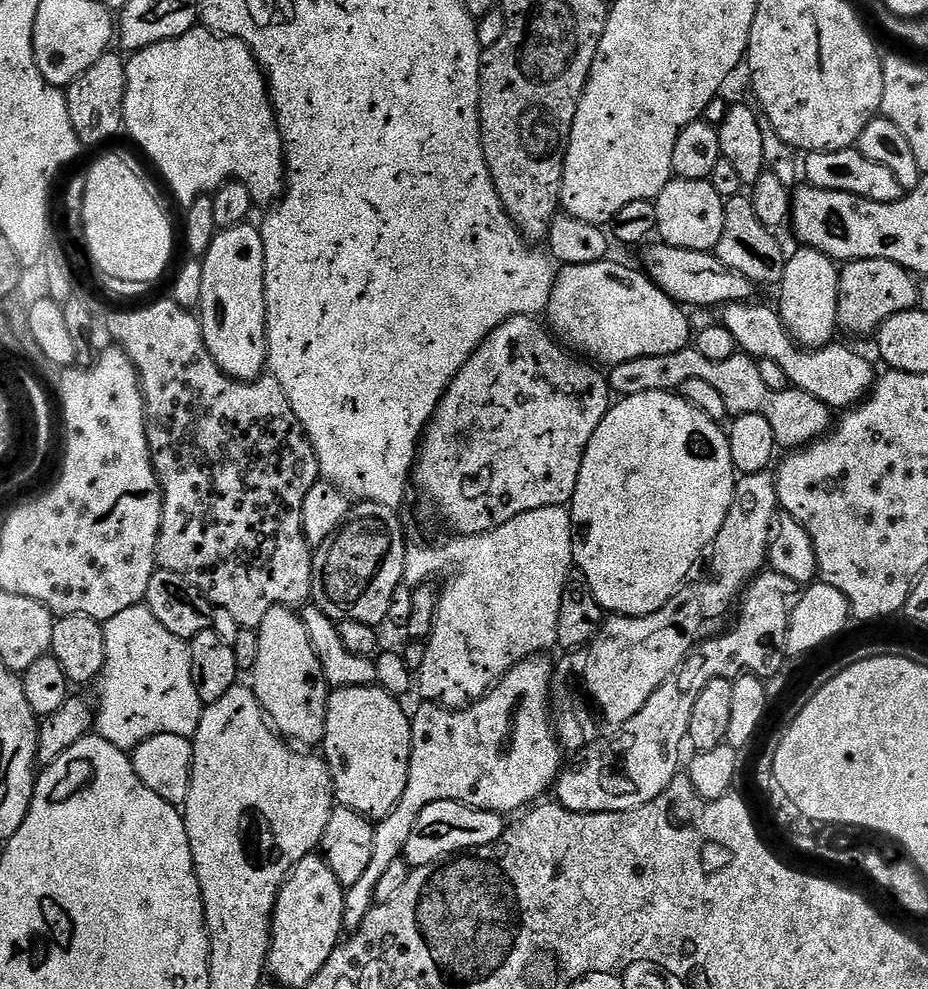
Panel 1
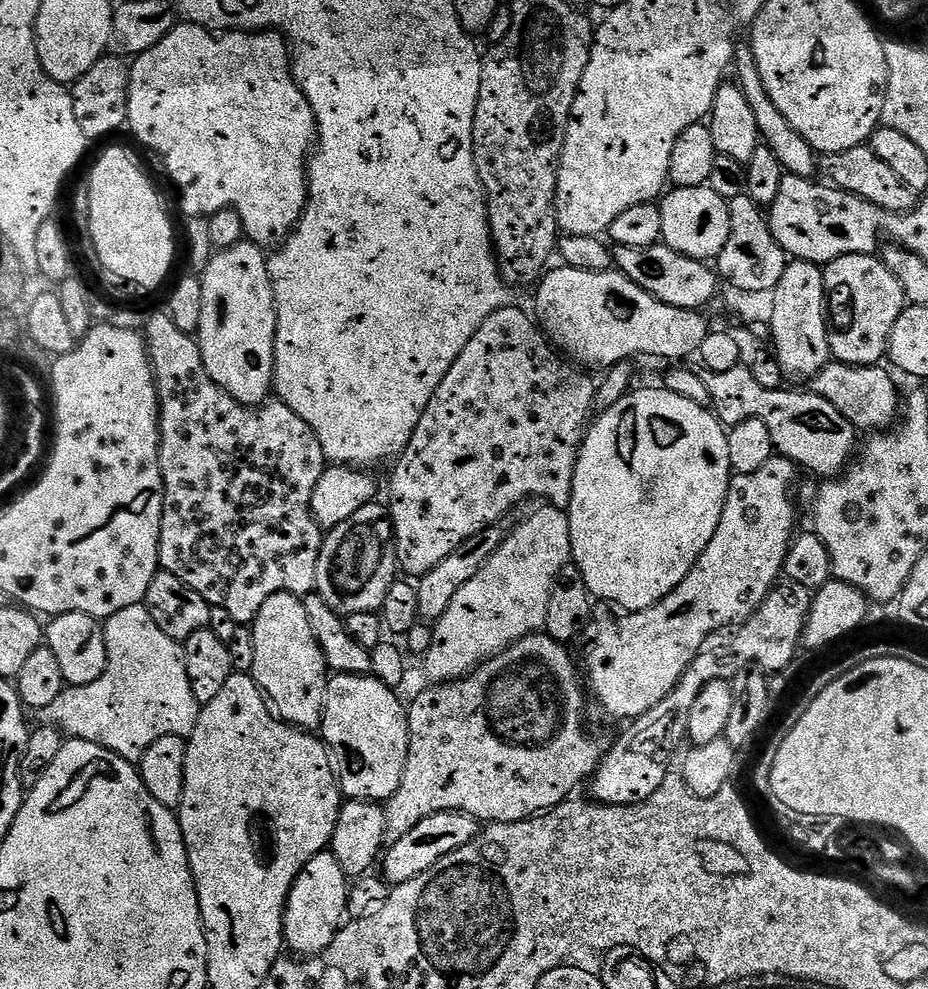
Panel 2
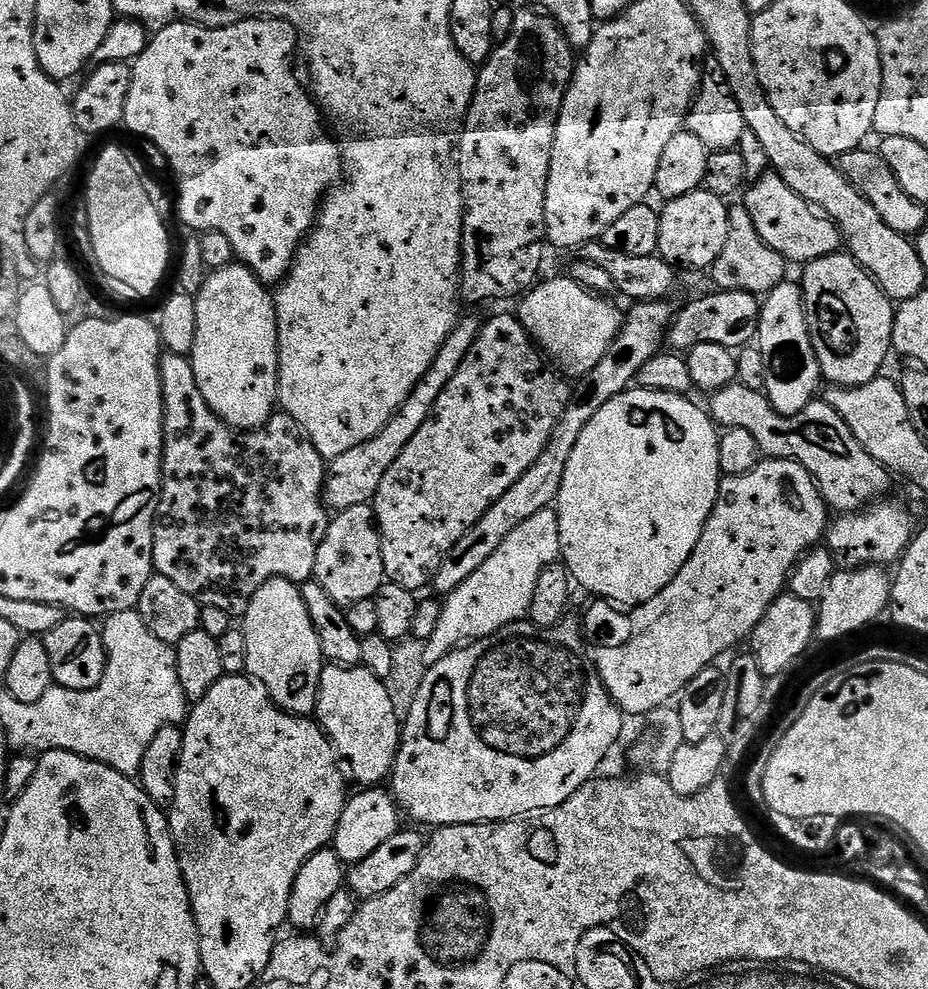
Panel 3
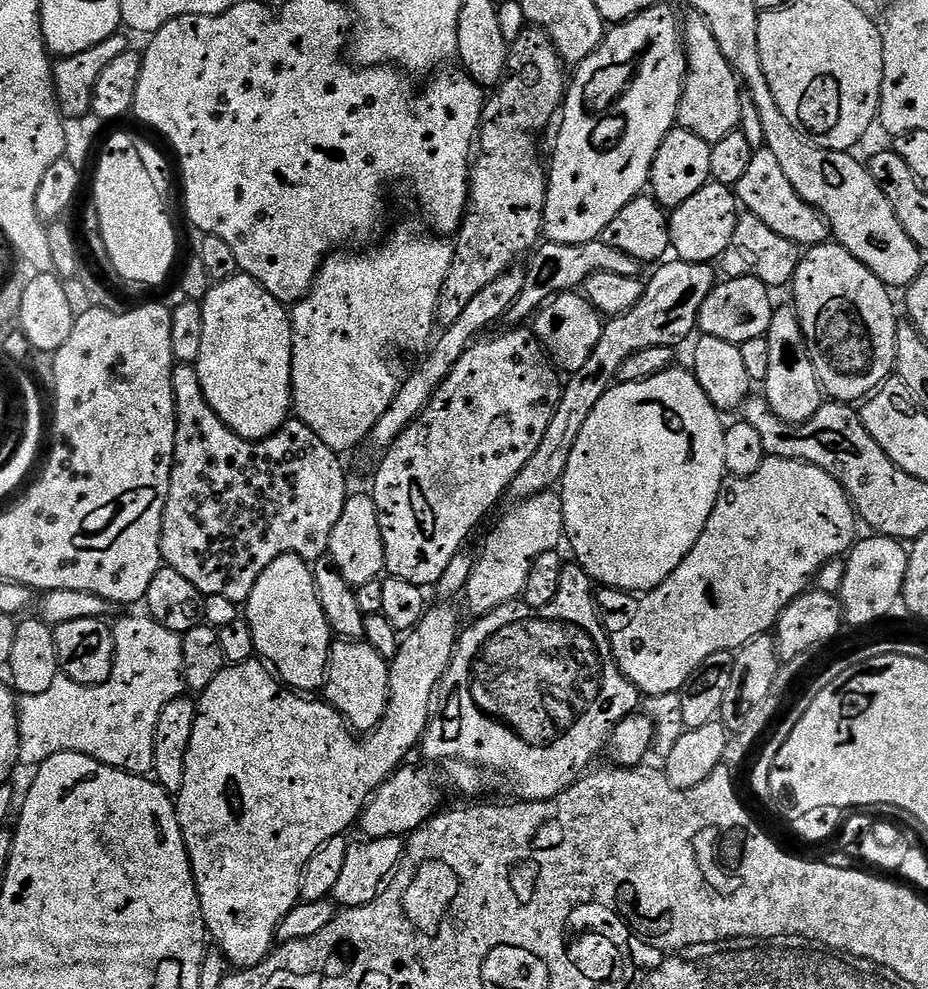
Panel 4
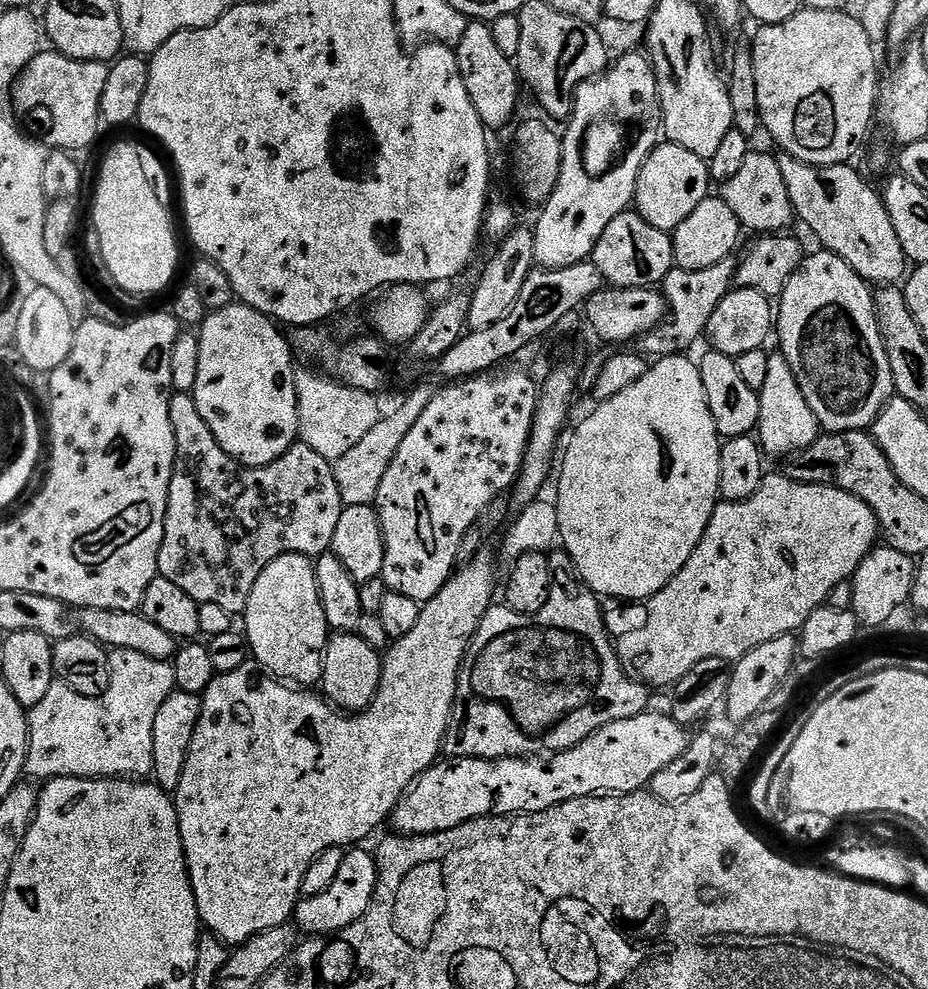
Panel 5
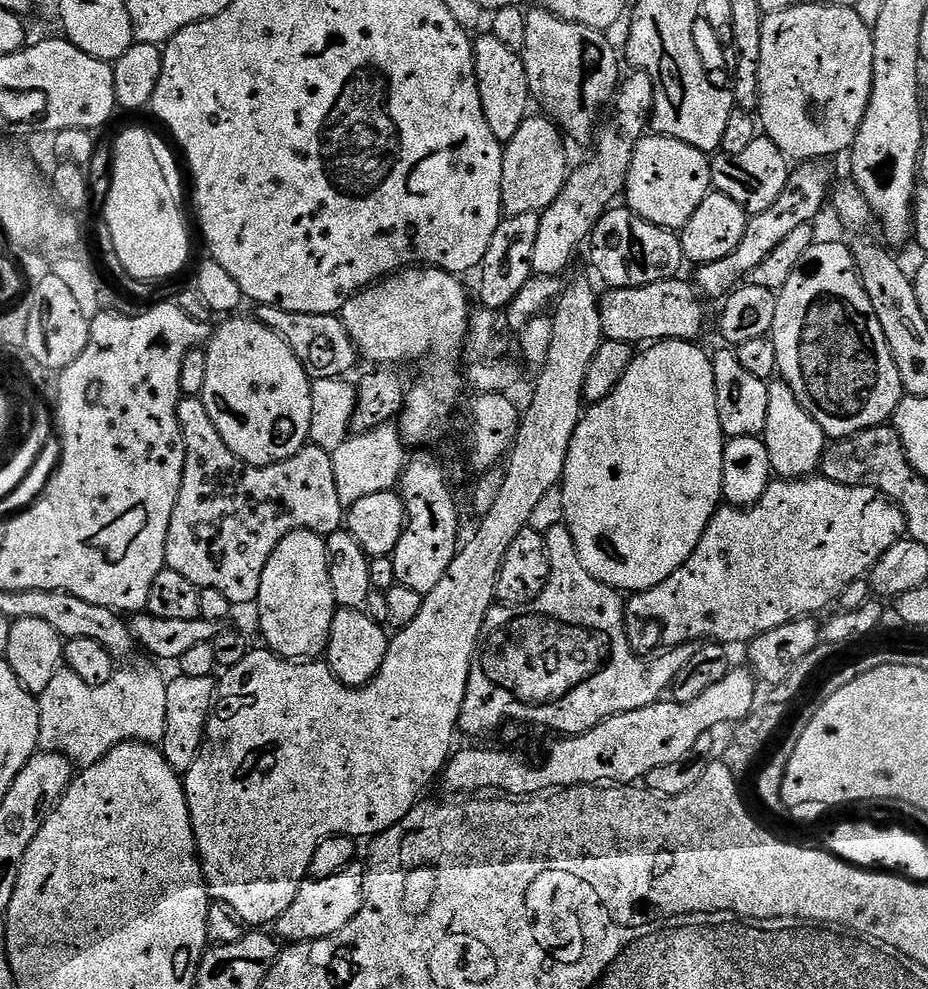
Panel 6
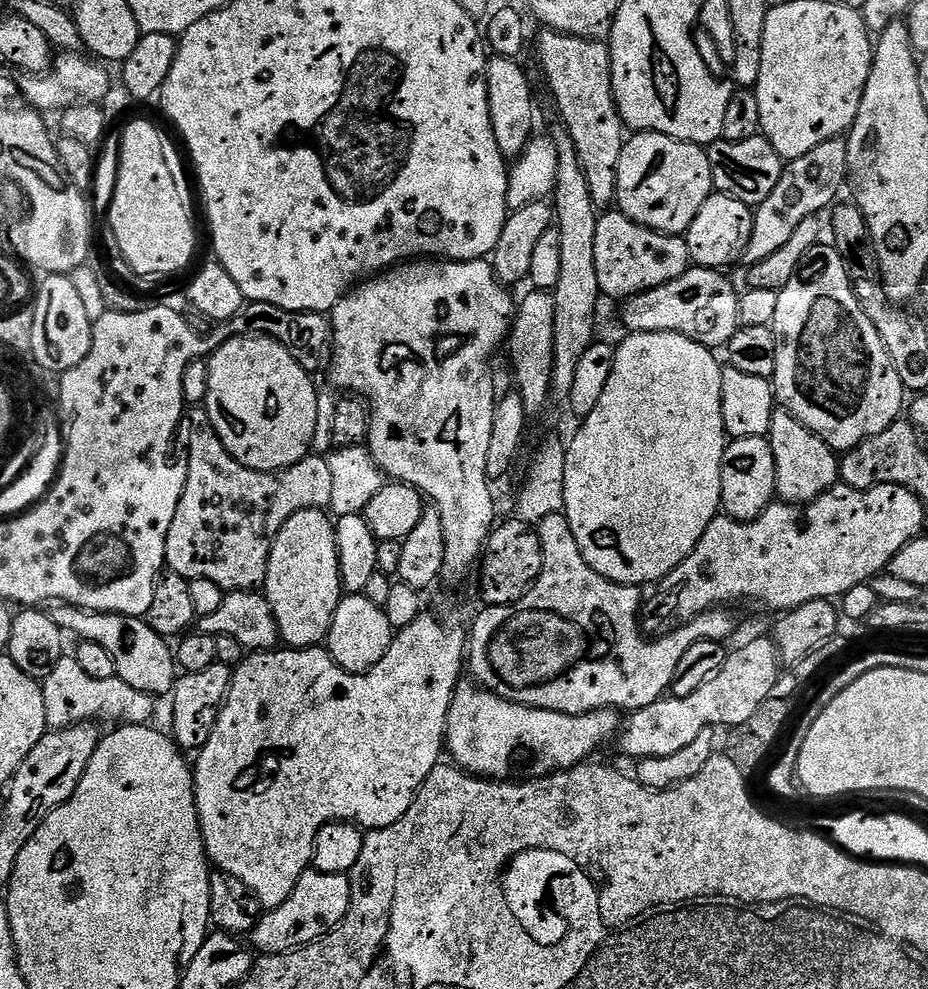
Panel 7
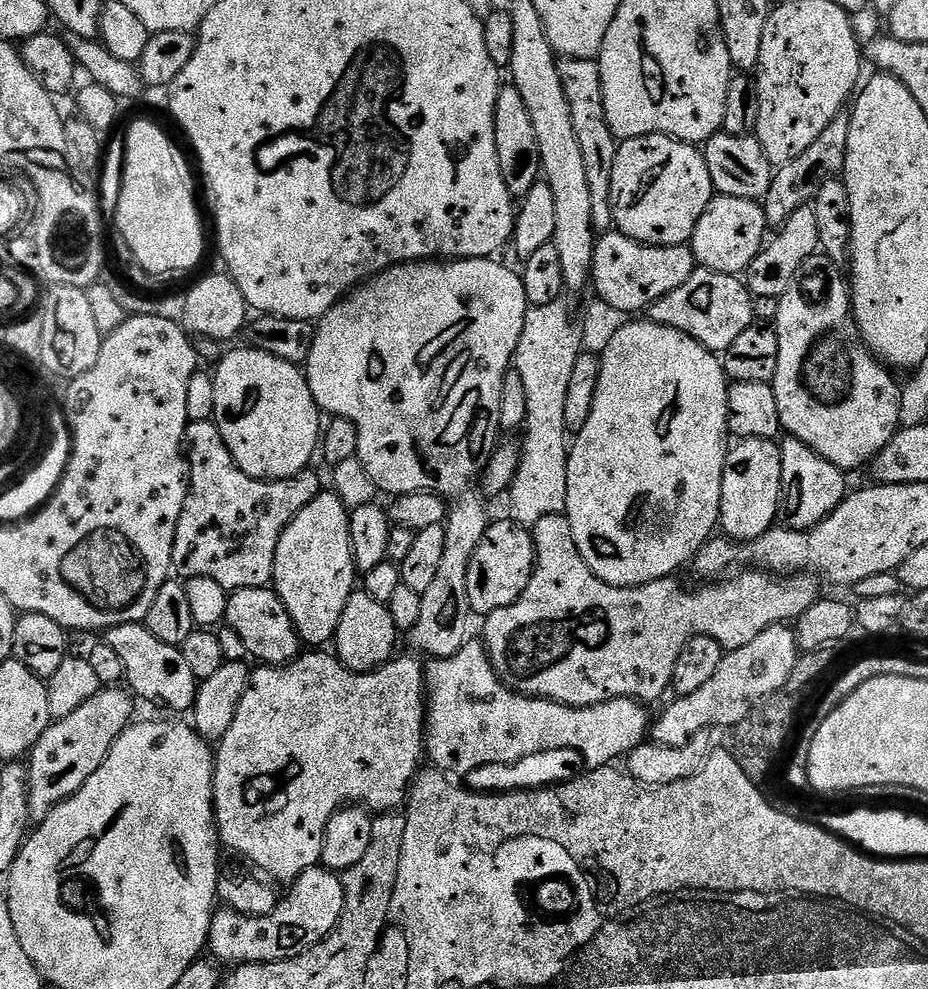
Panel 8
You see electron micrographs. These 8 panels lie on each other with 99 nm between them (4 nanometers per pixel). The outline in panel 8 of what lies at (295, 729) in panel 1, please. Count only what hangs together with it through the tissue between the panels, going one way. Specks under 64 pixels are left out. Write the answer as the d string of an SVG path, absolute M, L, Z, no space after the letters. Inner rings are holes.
M321 491L288 523L276 547L274 591L290 614L296 633L308 646L324 646L335 637L342 610L346 610L346 602L358 584L349 515L350 509L335 491Z

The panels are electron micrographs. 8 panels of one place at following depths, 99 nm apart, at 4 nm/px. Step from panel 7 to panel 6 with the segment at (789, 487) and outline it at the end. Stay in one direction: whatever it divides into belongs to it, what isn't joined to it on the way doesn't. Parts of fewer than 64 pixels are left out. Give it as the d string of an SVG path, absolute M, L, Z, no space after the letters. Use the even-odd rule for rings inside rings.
M776 378L768 384L766 426L762 433L766 450L770 454L773 473L782 480L803 480L815 473L824 457L826 437L822 426L798 402L787 381Z

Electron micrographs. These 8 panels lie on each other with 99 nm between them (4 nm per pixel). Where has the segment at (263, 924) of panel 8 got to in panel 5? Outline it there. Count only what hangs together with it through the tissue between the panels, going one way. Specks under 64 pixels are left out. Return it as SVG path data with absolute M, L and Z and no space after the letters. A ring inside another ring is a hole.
M356 848L349 851L344 857L342 866L338 870L338 878L329 888L314 894L305 895L296 905L294 913L295 921L301 929L308 934L331 934L350 926L358 918L368 915L368 909L376 894L378 883L378 860L364 848Z

